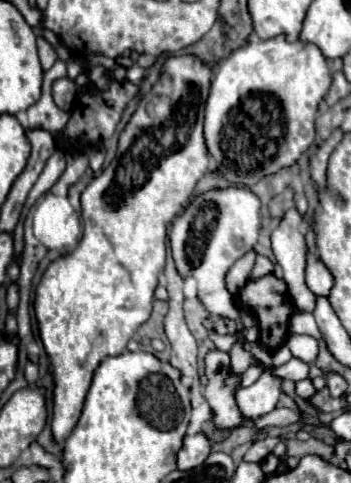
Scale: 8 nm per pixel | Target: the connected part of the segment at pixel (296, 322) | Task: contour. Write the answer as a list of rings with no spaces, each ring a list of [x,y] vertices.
[[[293,310],[293,314],[291,314],[291,318],[289,318],[289,332],[293,332],[293,334],[311,334],[313,338],[321,338],[321,332],[317,330],[317,326],[315,326],[315,320],[313,320],[313,316],[309,316],[309,312],[301,312],[301,310]]]

